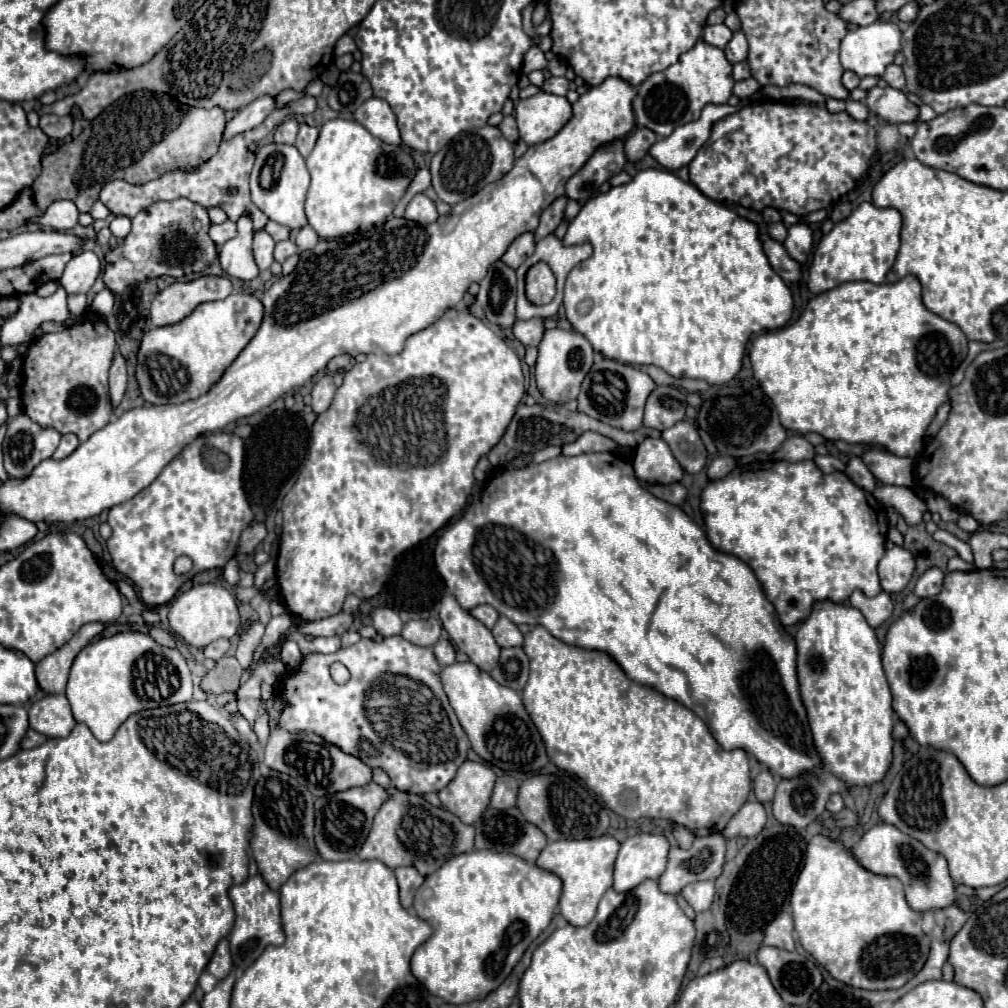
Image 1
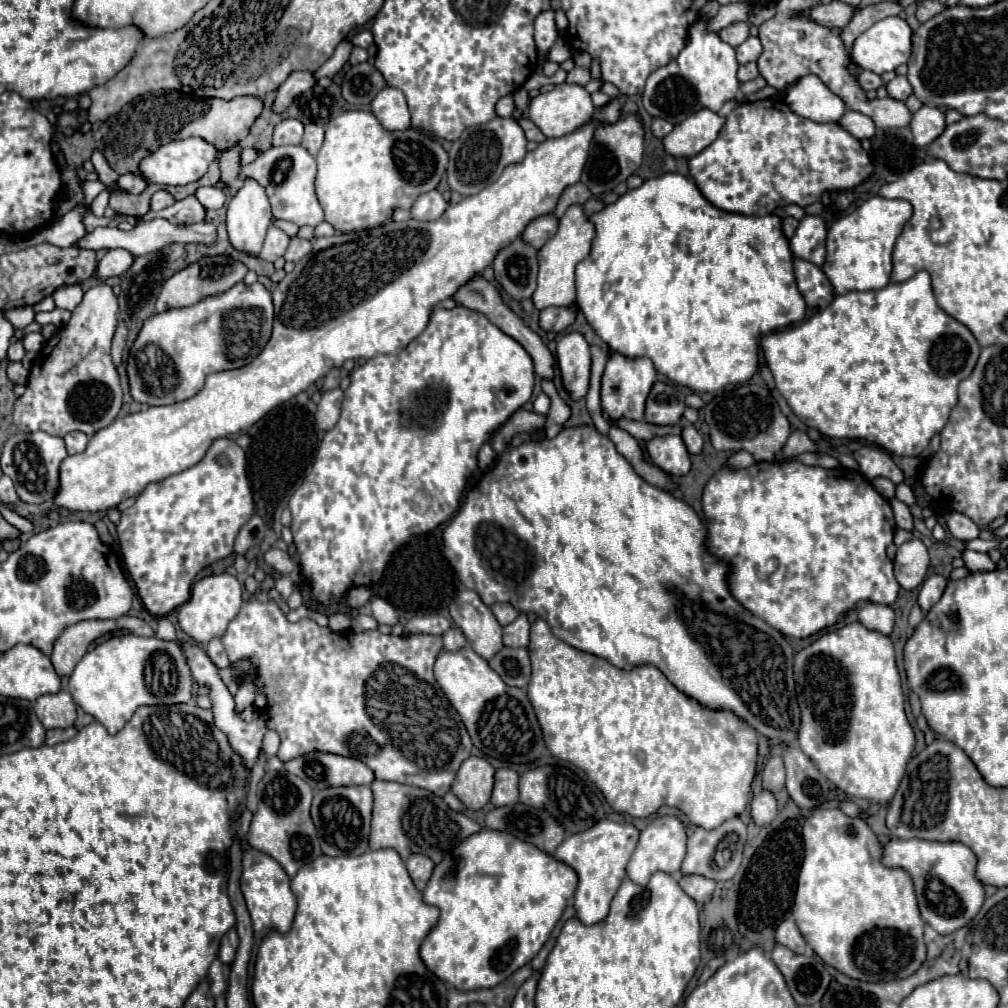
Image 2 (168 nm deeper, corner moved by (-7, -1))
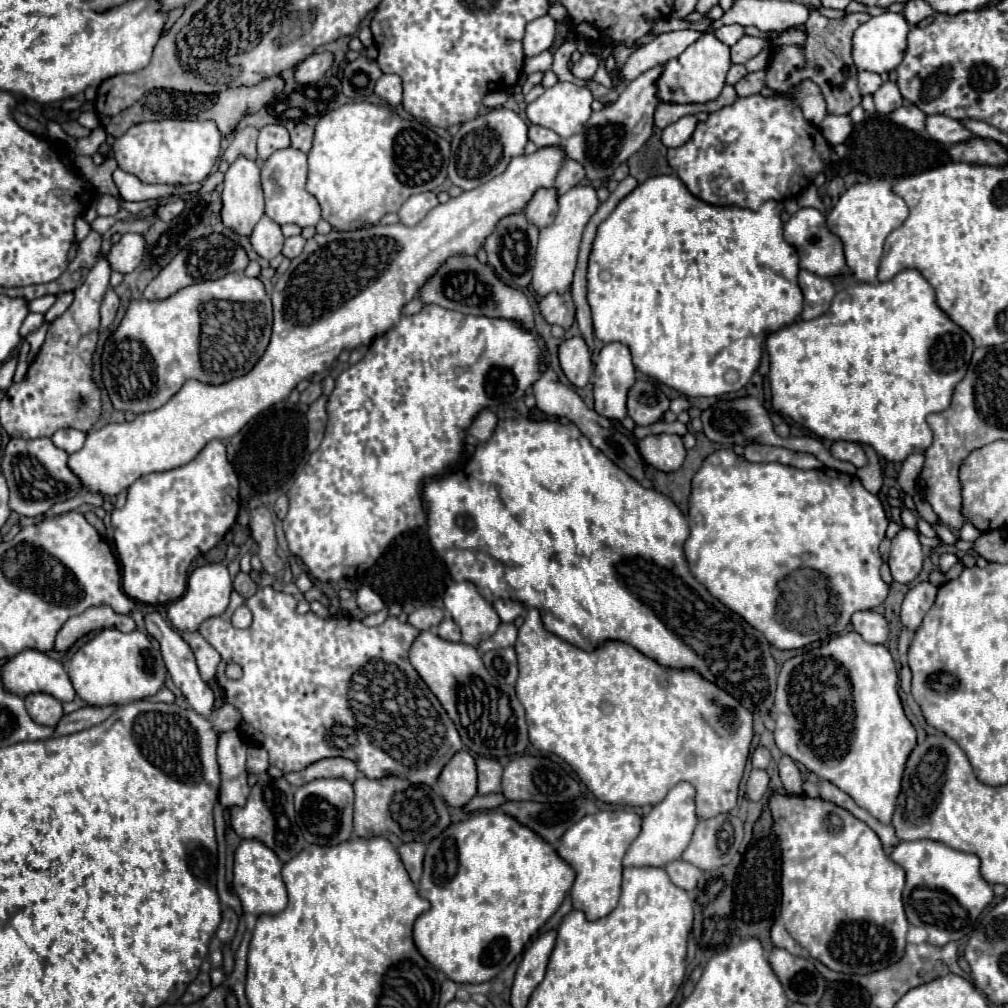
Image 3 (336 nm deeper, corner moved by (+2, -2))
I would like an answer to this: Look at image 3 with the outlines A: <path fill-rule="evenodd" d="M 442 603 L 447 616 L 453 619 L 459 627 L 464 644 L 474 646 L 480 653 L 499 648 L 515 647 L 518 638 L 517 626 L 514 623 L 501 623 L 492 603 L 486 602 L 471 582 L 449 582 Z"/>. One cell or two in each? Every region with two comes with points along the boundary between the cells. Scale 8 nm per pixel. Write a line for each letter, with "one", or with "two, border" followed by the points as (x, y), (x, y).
A: two, border (500, 622), (496, 630), (487, 639), (484, 639), (478, 645), (478, 648)

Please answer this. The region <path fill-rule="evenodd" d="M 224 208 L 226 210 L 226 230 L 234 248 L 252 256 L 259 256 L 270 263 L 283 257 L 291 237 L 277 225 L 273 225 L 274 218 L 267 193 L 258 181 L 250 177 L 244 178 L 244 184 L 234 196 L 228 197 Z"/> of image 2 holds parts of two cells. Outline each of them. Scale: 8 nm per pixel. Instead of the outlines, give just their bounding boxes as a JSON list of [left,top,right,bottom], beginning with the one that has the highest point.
[[224,177,274,256],[259,225,291,263]]

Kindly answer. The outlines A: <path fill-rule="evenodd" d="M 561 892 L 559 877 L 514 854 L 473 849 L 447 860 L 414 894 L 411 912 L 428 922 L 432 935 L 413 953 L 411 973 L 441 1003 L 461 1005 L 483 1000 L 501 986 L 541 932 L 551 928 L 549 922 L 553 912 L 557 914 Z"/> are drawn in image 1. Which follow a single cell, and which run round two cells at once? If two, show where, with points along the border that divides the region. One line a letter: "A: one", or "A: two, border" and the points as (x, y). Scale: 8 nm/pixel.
A: one

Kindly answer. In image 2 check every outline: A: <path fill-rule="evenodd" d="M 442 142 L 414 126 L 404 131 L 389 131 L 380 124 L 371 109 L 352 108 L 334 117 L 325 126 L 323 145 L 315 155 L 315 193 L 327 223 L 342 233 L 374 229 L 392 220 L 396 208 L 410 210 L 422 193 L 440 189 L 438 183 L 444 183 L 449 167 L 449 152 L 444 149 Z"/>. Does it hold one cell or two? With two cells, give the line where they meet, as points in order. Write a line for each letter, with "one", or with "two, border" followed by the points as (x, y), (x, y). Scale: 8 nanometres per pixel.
A: one

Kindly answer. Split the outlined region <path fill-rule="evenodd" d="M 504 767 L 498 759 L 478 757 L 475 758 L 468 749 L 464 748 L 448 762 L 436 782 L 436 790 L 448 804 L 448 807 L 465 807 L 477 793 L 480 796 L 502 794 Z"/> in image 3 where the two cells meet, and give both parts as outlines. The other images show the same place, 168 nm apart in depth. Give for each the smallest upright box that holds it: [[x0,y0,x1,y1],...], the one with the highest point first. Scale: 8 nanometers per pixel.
[[436,748,478,807],[476,757,504,796]]

